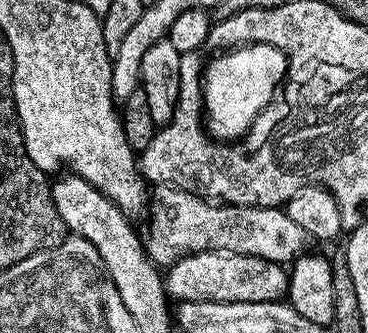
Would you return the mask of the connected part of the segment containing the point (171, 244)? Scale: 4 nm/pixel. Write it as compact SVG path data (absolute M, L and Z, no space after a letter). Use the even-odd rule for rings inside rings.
M158 185L153 188L152 198L148 203L150 220L144 231L144 248L148 258L155 265L166 265L171 262L170 251L178 251L179 256L195 255L201 251L229 251L231 255L251 255L283 265L293 264L299 255L307 250L308 236L282 207L238 207L235 203L207 201L203 196L185 191L183 187Z

